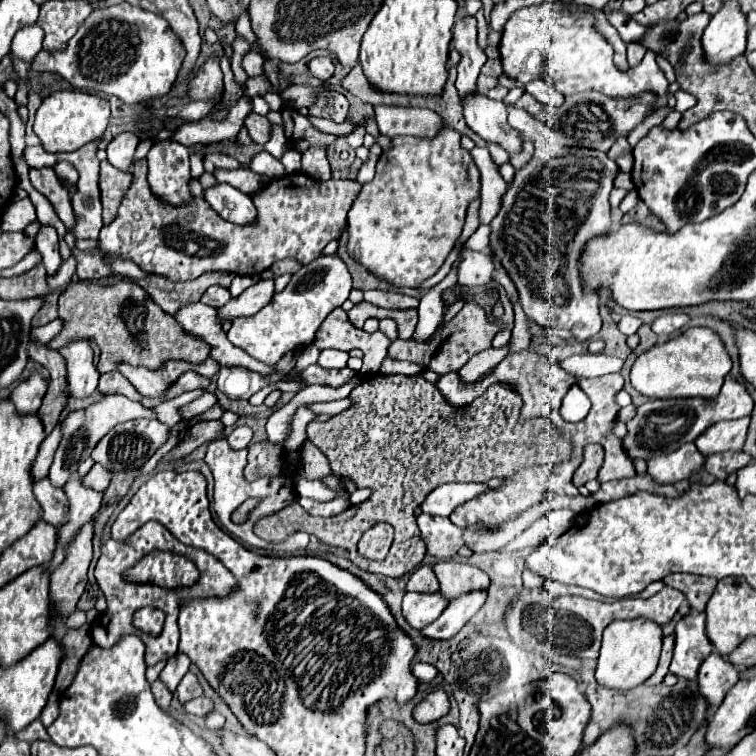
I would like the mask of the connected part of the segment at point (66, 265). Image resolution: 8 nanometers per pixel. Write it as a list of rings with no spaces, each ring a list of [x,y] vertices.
[[[69,255],[69,259],[63,259],[63,263],[59,265],[57,273],[47,275],[49,289],[61,289],[61,287],[69,285],[73,275],[75,275],[75,271],[77,271],[77,259],[75,259],[75,255]]]

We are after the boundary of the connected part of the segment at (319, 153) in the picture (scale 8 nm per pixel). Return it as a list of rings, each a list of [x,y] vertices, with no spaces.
[[[309,147],[303,153],[303,173],[313,179],[329,179],[331,169],[325,157],[325,147]]]

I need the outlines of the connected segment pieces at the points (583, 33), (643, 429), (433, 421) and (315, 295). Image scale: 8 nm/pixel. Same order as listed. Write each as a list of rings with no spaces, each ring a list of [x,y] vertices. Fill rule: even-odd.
[[[559,3],[533,5],[517,9],[505,29],[499,43],[503,75],[515,77],[519,81],[531,81],[537,77],[549,79],[557,91],[563,95],[599,89],[609,97],[635,97],[635,93],[653,91],[659,95],[659,107],[667,105],[667,85],[663,71],[655,63],[657,53],[649,49],[643,61],[627,71],[621,71],[613,63],[611,45],[595,31],[591,17],[575,19],[571,13],[563,11]]]
[[[731,375],[725,377],[721,393],[715,399],[655,399],[637,407],[635,417],[627,425],[627,435],[621,439],[621,449],[629,459],[649,461],[657,455],[667,455],[679,449],[679,445],[693,443],[705,429],[725,419],[741,419],[751,415],[753,399],[749,397],[743,383],[737,383]]]
[[[367,375],[349,395],[351,407],[331,417],[329,421],[311,421],[307,425],[307,437],[325,453],[331,463],[333,475],[347,477],[355,483],[357,489],[371,489],[371,497],[359,505],[351,505],[343,513],[335,517],[313,517],[295,501],[289,507],[265,515],[255,523],[255,533],[265,541],[283,541],[289,533],[301,529],[311,535],[317,535],[323,543],[345,547],[349,551],[349,559],[367,569],[371,573],[383,573],[389,577],[401,577],[405,573],[415,571],[426,554],[426,545],[420,537],[415,509],[425,501],[425,497],[439,485],[450,482],[482,482],[486,483],[493,477],[509,479],[525,467],[555,463],[569,455],[569,445],[563,447],[557,429],[551,427],[547,419],[527,419],[521,421],[523,399],[521,393],[507,383],[493,383],[489,389],[471,401],[467,407],[451,407],[445,397],[439,393],[435,383],[429,383],[421,375]],[[377,521],[387,521],[395,529],[395,539],[389,553],[383,561],[371,561],[357,553],[357,543],[365,529],[369,529]]]
[[[321,255],[321,257],[313,259],[311,263],[303,265],[291,277],[289,285],[281,293],[275,293],[271,303],[267,303],[259,313],[255,313],[251,317],[235,317],[227,337],[233,345],[241,347],[247,355],[255,357],[257,361],[263,361],[267,365],[275,365],[281,359],[281,355],[287,353],[289,349],[311,345],[313,337],[315,337],[315,331],[319,329],[323,319],[331,313],[331,309],[343,305],[343,301],[349,297],[349,291],[351,291],[351,275],[349,275],[349,269],[347,269],[345,261],[339,255]]]

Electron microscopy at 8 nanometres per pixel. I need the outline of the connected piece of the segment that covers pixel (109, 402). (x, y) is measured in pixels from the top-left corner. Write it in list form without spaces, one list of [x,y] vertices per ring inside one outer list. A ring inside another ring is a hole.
[[[113,393],[113,395],[101,395],[97,403],[91,403],[87,409],[79,409],[79,411],[71,411],[63,423],[61,423],[61,433],[63,439],[59,443],[59,449],[55,451],[55,461],[51,465],[49,471],[49,481],[53,485],[63,487],[69,479],[69,475],[91,455],[91,451],[95,449],[95,445],[119,423],[125,423],[129,419],[137,419],[139,417],[139,403],[131,401],[125,395]]]

